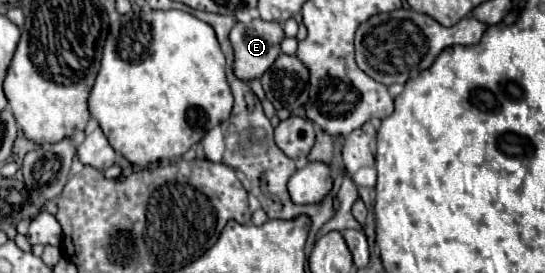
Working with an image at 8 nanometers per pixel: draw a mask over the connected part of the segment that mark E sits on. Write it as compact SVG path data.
M253 19L249 23L237 23L231 31L231 45L235 49L235 77L241 81L251 81L259 79L277 59L281 53L279 45L283 41L283 29L279 23L273 21L263 21L263 19Z

